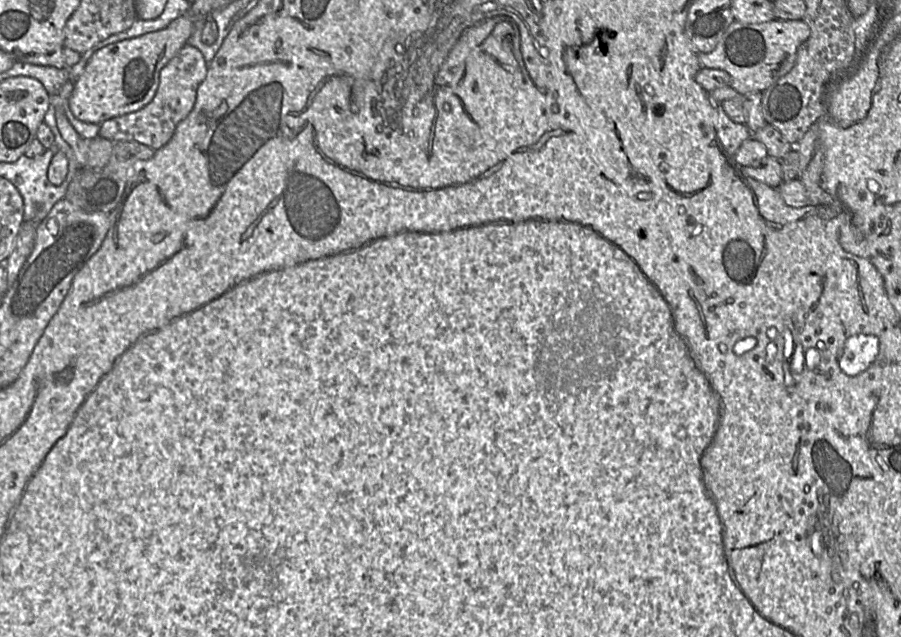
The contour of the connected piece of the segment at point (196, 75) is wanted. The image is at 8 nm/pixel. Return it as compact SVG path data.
M185 44L176 55L161 69L159 86L154 98L143 108L100 124L98 136L117 141L135 141L153 150L166 145L172 138L178 124L192 110L200 83L205 79L208 63L195 47Z

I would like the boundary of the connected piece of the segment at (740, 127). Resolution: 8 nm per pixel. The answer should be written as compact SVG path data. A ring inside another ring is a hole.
M716 105L715 128L719 144L729 156L734 156L741 144L752 134L745 124L732 121L721 105Z

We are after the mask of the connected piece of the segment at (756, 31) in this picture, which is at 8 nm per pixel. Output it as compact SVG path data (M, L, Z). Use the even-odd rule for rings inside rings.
M773 19L768 22L762 23L743 23L739 21L734 21L727 30L724 32L723 36L717 43L716 47L708 52L708 53L698 53L698 60L701 67L711 68L711 69L720 69L727 72L730 76L730 87L736 90L740 94L746 94L750 92L763 92L767 88L769 88L772 84L774 84L779 78L786 75L790 70L793 68L797 58L797 51L799 46L810 36L810 28L803 20L780 20L780 19Z

